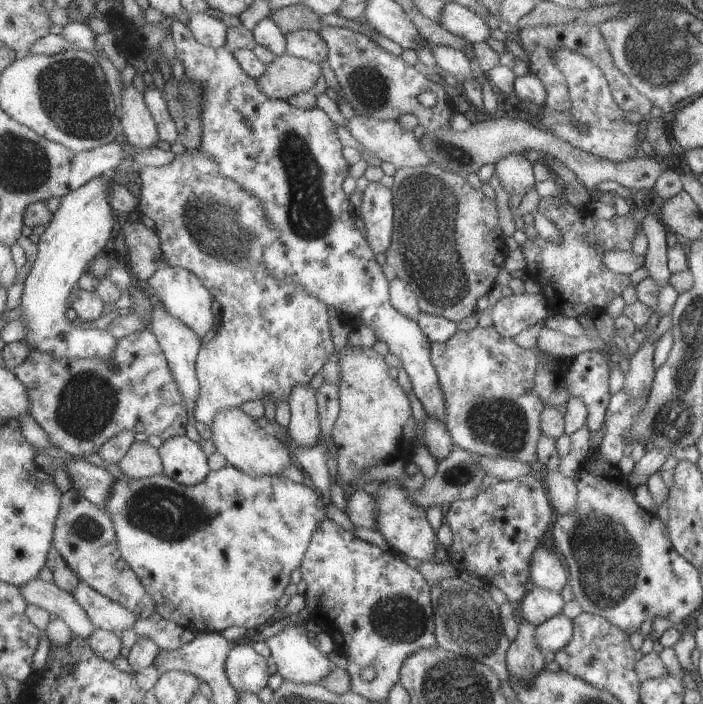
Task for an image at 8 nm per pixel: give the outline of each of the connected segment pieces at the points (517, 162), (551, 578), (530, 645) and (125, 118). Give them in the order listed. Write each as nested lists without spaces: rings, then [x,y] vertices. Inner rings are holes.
[[[505,154],[494,164],[494,176],[509,194],[524,194],[534,185],[531,164],[523,154]]]
[[[537,544],[529,560],[529,580],[536,587],[560,592],[567,583],[567,568],[561,564],[562,558],[555,549],[544,548]]]
[[[522,619],[516,637],[506,650],[505,662],[508,671],[517,678],[531,682],[531,678],[543,669],[544,653],[535,642],[535,626]]]
[[[132,84],[123,88],[123,104],[121,104],[122,126],[129,144],[145,150],[155,148],[157,142],[162,140],[159,129],[145,96]]]

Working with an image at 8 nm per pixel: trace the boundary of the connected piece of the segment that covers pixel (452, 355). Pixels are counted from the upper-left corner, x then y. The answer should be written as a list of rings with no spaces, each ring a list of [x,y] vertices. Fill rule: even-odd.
[[[491,324],[487,328],[475,326],[467,331],[455,331],[455,334],[445,340],[445,342],[430,341],[430,360],[434,363],[434,368],[437,370],[442,394],[445,397],[447,420],[445,420],[444,425],[451,437],[453,447],[462,448],[471,454],[478,454],[479,456],[485,456],[485,458],[513,459],[528,465],[537,460],[535,456],[536,442],[542,434],[539,423],[540,412],[543,406],[541,400],[539,400],[539,396],[533,392],[533,376],[535,376],[535,368],[537,368],[538,353],[533,352],[533,349],[519,347],[512,338],[503,338]]]

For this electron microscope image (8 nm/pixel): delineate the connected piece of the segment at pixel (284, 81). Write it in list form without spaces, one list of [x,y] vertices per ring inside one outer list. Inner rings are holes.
[[[285,53],[268,64],[258,81],[267,96],[289,100],[293,95],[312,91],[321,76],[323,68],[318,62]]]

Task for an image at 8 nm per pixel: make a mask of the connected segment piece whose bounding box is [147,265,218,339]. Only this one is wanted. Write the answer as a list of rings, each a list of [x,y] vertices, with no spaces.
[[[161,267],[153,278],[147,283],[155,289],[156,296],[165,308],[179,320],[185,322],[189,328],[193,328],[197,332],[199,338],[205,338],[211,329],[217,326],[217,315],[213,308],[213,300],[216,300],[211,291],[205,285],[205,282],[195,273],[183,267]]]

